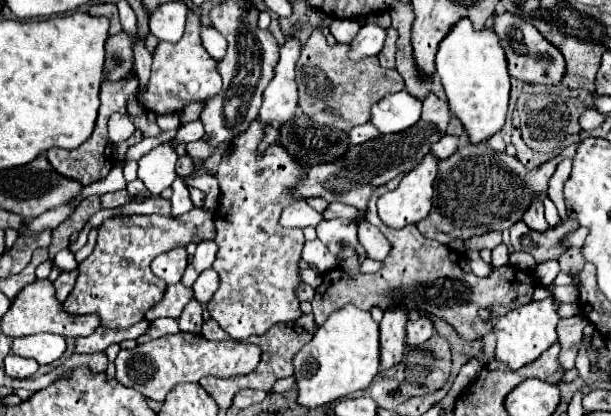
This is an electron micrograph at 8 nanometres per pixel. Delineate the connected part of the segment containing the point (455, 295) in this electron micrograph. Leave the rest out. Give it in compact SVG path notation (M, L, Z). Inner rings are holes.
M400 174L385 186L376 188L368 202L366 220L373 225L379 225L380 232L392 242L392 252L384 260L384 268L376 274L358 274L354 278L342 272L340 280L322 284L314 296L314 318L318 324L322 324L332 312L342 310L346 304L354 304L360 310L370 310L372 306L380 306L382 310L386 310L388 306L402 304L408 310L420 310L420 312L428 312L438 318L444 318L456 328L456 332L464 340L480 340L484 334L492 332L494 322L500 316L532 300L538 280L532 272L526 272L526 274L522 272L522 282L520 282L514 266L500 266L500 268L494 268L490 276L478 278L470 270L464 254L450 252L444 244L424 238L414 224L406 225L402 229L390 228L382 224L376 201L389 189L394 190L403 176L404 174ZM480 308L490 308L488 320L480 318L478 314Z

